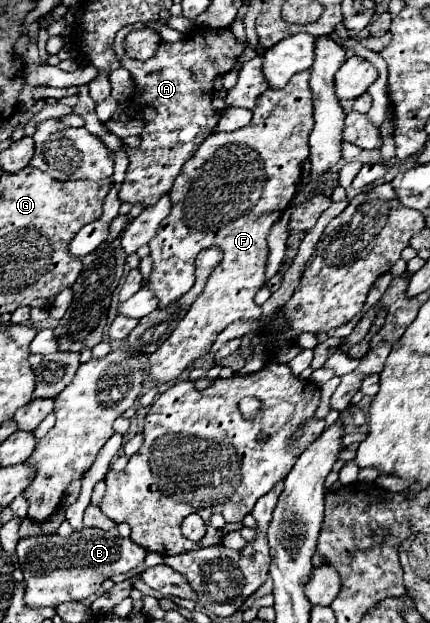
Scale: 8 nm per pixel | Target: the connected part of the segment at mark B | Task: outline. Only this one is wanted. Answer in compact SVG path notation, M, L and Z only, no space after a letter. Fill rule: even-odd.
M82 529L80 533L72 533L72 537L60 545L66 553L62 557L50 555L54 551L54 535L34 535L20 539L16 551L20 569L24 573L24 603L26 607L56 607L66 601L78 601L90 597L98 591L104 579L112 579L118 573L128 573L138 567L146 551L136 545L132 539L124 539L116 535L116 531L100 531L100 529Z

